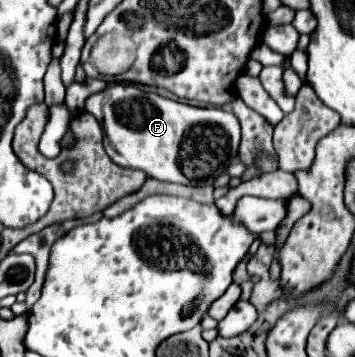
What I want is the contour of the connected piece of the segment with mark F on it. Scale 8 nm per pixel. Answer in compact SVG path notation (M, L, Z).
M111 84L91 94L85 100L85 110L101 122L107 136L105 152L115 164L143 170L147 176L163 182L213 186L219 174L237 158L241 140L239 120L219 108L189 106L153 92L143 92L133 84Z

